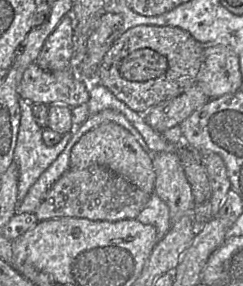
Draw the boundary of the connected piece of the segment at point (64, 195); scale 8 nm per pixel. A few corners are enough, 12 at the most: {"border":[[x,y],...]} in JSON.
{"border":[[107,167],[68,169],[38,221],[136,219],[150,195]]}

